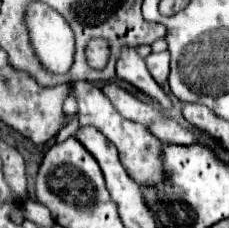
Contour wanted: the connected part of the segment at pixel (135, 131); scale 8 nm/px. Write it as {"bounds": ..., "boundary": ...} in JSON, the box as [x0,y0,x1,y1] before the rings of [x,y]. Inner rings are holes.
{"bounds":[72,81,162,187],"boundary":[[[74,81],[72,83],[72,95],[78,97],[78,117],[80,117],[80,125],[94,125],[96,129],[100,129],[118,149],[120,153],[120,161],[124,165],[124,169],[128,171],[128,175],[140,185],[146,187],[148,183],[160,183],[160,175],[162,173],[162,161],[160,161],[160,141],[148,131],[144,129],[140,123],[128,121],[124,119],[110,103],[110,99],[92,83],[88,81]]]}

